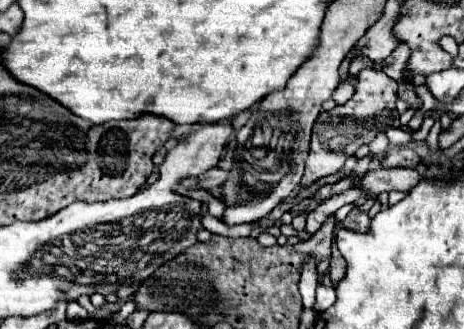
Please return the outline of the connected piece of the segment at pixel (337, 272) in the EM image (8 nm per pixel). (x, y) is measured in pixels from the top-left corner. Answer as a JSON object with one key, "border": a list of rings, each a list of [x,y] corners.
{"border":[[[334,245],[334,249],[332,249],[332,263],[330,263],[330,279],[336,285],[338,281],[344,279],[344,275],[346,275],[346,261],[344,261],[344,257],[340,255],[340,251]]]}

